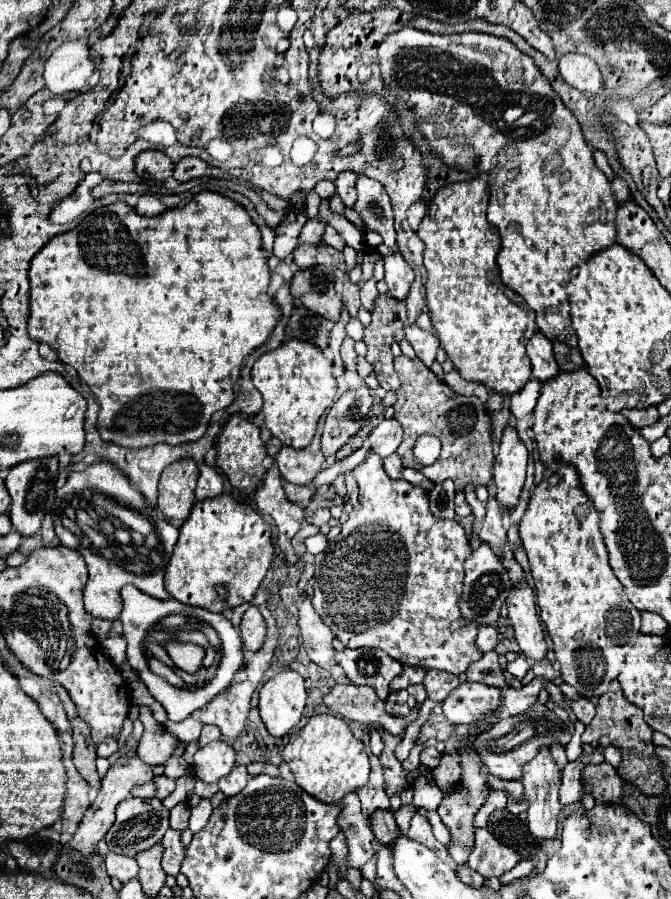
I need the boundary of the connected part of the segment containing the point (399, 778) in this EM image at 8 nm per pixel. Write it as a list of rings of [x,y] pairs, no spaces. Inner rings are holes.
[[[378,730],[378,732],[380,732],[382,742],[384,742],[384,750],[382,750],[382,754],[380,754],[380,762],[382,762],[382,766],[384,766],[386,792],[388,792],[388,796],[396,796],[396,794],[400,794],[400,792],[406,790],[406,788],[412,788],[412,786],[414,786],[414,780],[416,780],[420,774],[424,774],[428,768],[424,768],[424,766],[420,764],[416,770],[408,772],[408,770],[402,766],[402,762],[396,758],[396,754],[394,754],[394,750],[396,750],[396,746],[398,746],[398,736],[392,736],[392,734],[386,732],[386,730]]]

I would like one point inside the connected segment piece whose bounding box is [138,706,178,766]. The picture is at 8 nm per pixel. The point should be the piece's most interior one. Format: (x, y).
(156, 746)

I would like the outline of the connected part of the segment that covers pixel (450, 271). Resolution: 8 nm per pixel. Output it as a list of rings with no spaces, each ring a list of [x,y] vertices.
[[[486,176],[442,186],[436,190],[416,234],[426,244],[426,302],[444,352],[464,380],[512,396],[532,378],[524,346],[536,332],[536,324],[524,298],[500,280],[496,266],[500,234],[486,220],[486,206]]]

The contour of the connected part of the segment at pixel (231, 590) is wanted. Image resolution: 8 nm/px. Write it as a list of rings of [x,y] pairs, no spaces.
[[[220,494],[216,498],[194,504],[190,518],[180,528],[180,538],[174,546],[174,554],[166,568],[164,584],[170,596],[178,602],[200,606],[210,612],[222,612],[226,610],[226,606],[240,606],[254,598],[256,590],[260,588],[260,582],[264,580],[272,564],[272,558],[274,548],[270,540],[270,528],[264,522],[264,518],[248,504],[234,500],[230,494]]]

